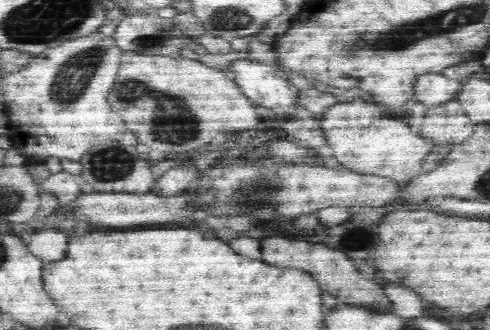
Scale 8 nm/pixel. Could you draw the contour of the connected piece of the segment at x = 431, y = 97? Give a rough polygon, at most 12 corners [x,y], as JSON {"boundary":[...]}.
{"boundary":[[442,73],[416,82],[414,98],[426,106],[456,99],[464,81]]}

